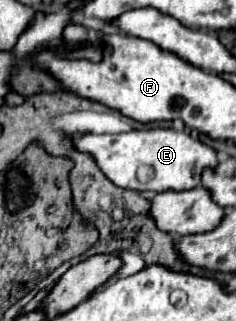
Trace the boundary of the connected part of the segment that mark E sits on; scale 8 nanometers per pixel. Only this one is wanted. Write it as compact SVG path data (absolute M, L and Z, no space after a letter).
M133 129L127 133L115 135L81 135L73 139L77 151L89 153L105 177L117 187L133 191L185 191L201 183L201 171L217 167L217 153L201 143L199 139L189 137L185 131L173 129Z

